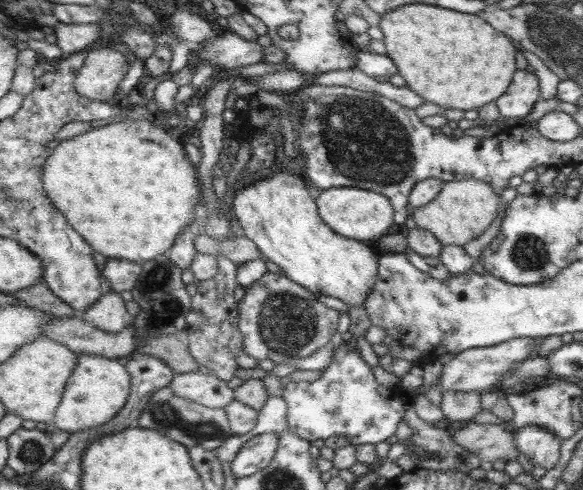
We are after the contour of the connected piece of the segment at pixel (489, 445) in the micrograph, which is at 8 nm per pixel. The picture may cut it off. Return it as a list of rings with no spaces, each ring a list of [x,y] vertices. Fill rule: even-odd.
[[[471,420],[455,431],[453,440],[481,461],[493,463],[503,459],[508,463],[519,455],[514,434],[507,431],[503,424],[480,424]]]

